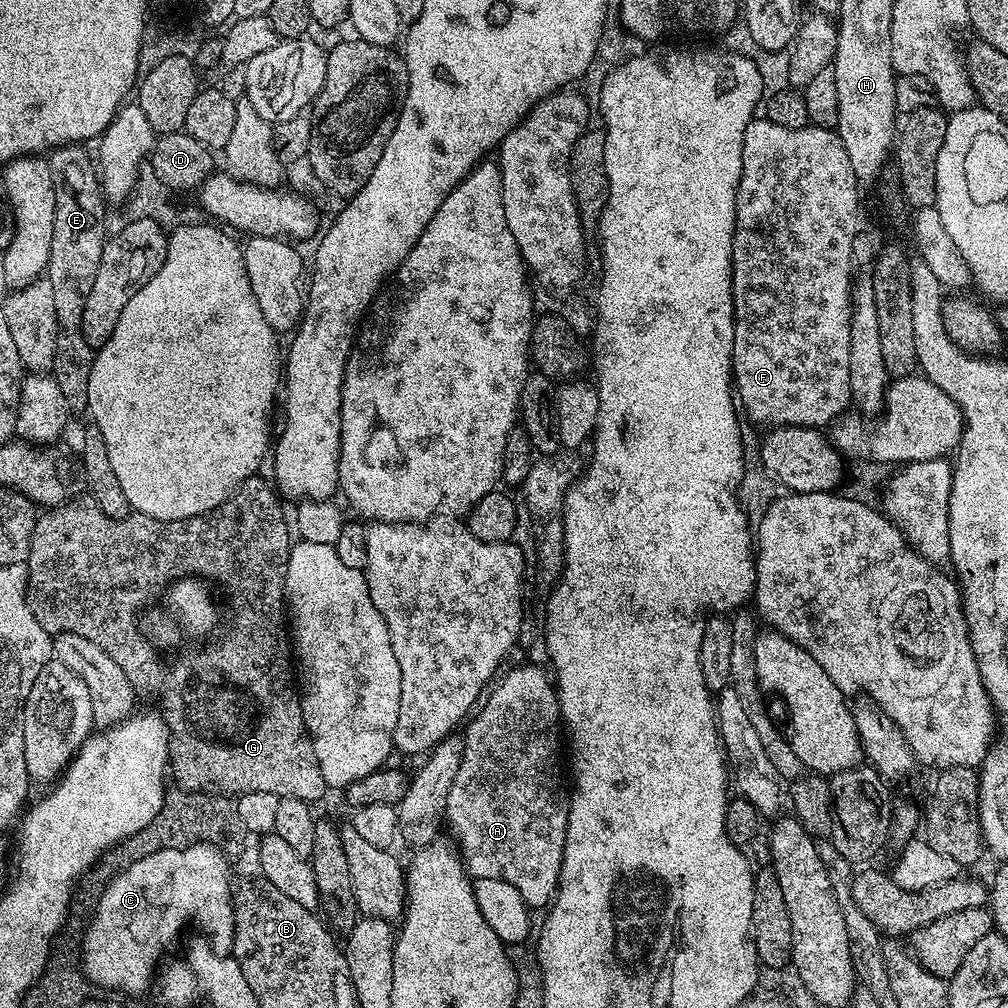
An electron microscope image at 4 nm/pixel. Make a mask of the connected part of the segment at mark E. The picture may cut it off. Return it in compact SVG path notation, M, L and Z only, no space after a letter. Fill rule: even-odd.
M64 144L53 148L46 159L54 178L54 238L50 242L50 258L46 279L54 290L54 314L58 318L58 338L54 350L51 376L62 386L69 409L84 412L88 406L88 383L94 349L82 334L82 310L86 297L94 286L98 262L106 239L104 232L104 204L106 197L100 186L100 173L95 159L88 157L87 147Z

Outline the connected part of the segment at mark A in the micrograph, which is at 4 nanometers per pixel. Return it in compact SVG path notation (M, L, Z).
M524 664L521 668L512 668L508 673L506 672L495 681L494 687L487 693L486 699L479 705L478 711L467 721L466 727L463 729L464 749L458 766L458 774L454 774L454 782L450 786L450 792L444 803L446 828L447 831L448 828L452 831L453 838L451 837L451 839L458 845L458 851L463 859L464 867L468 870L469 877L502 878L502 882L510 882L510 886L514 886L514 890L518 890L518 894L522 894L522 898L528 903L529 909L549 907L556 895L556 888L560 885L570 799L567 791L560 792L560 740L562 744L560 700L556 696L556 685L553 677L547 671L544 673L542 669L535 668L532 664Z

